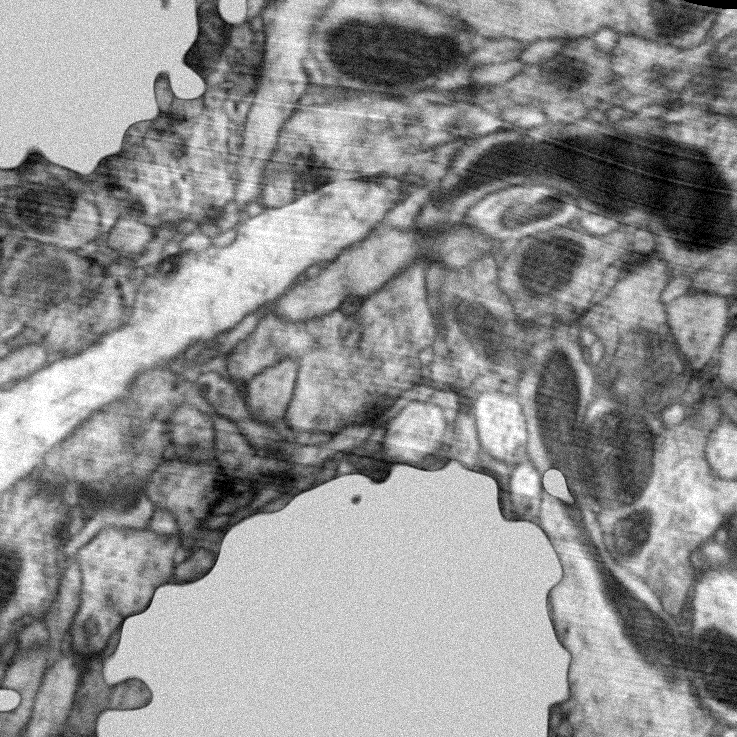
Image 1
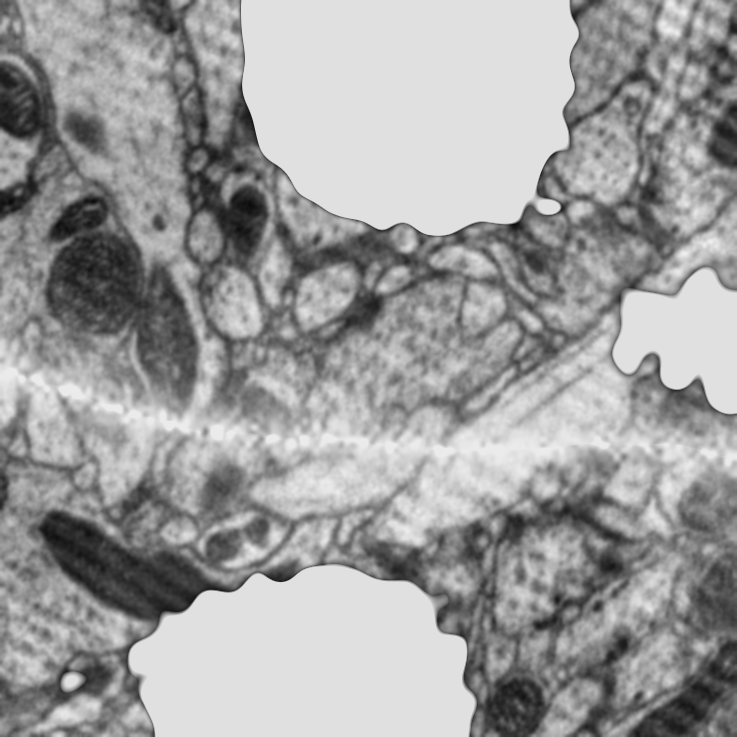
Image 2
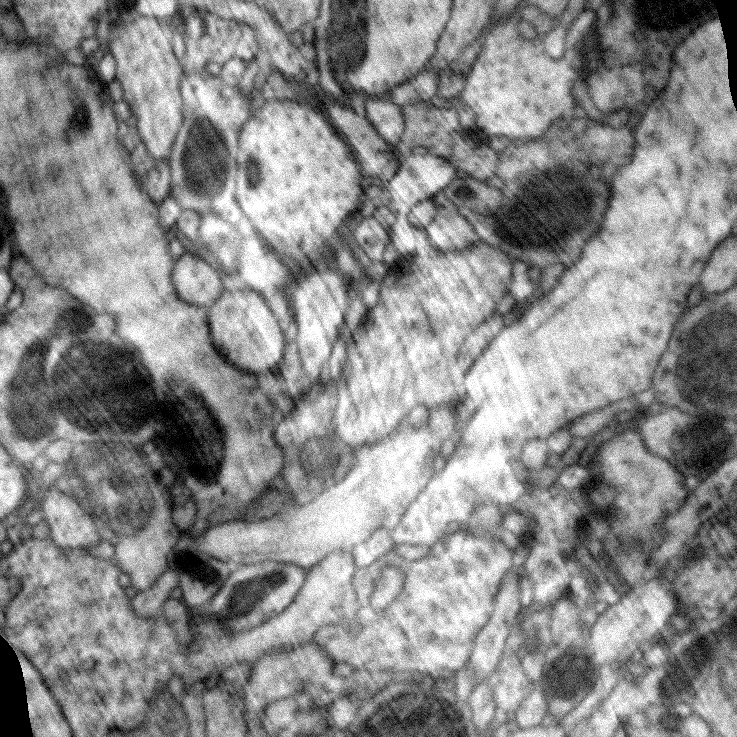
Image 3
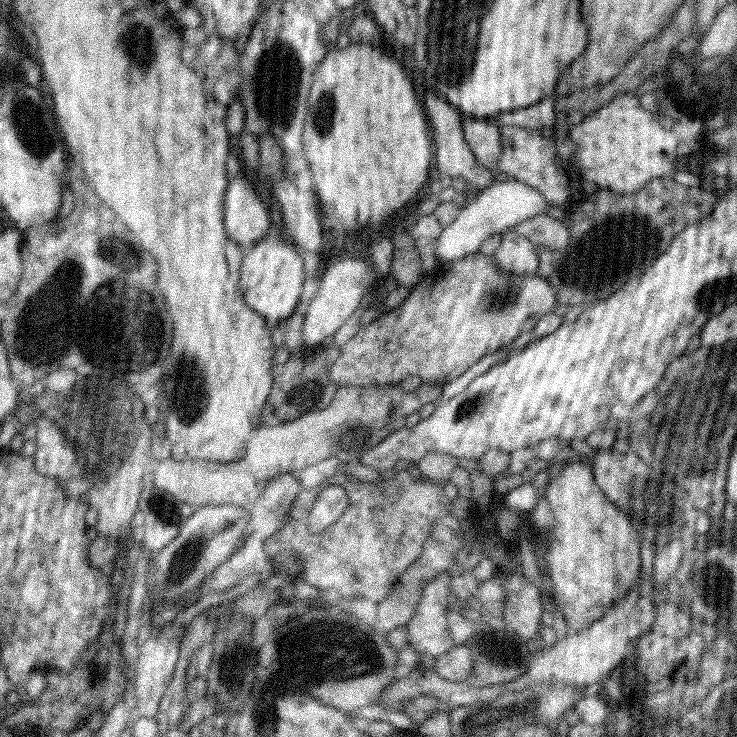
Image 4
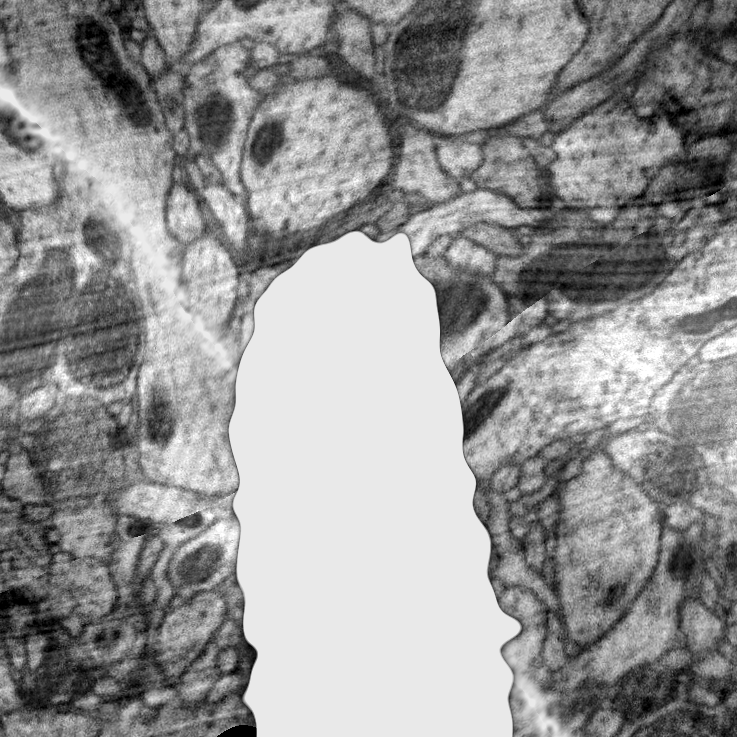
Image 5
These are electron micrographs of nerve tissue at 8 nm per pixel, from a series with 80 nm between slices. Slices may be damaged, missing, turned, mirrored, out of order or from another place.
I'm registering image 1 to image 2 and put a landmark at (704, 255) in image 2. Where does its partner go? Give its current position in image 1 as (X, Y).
(2, 470)

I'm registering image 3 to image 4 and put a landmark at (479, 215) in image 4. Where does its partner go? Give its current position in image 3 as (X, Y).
(399, 187)

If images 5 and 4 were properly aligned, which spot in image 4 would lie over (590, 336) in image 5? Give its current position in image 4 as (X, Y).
(594, 324)

